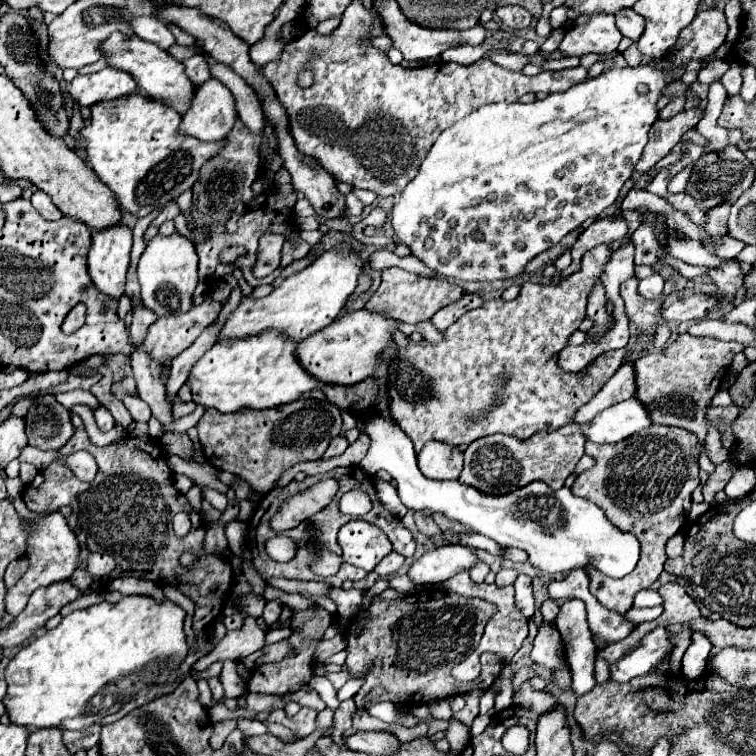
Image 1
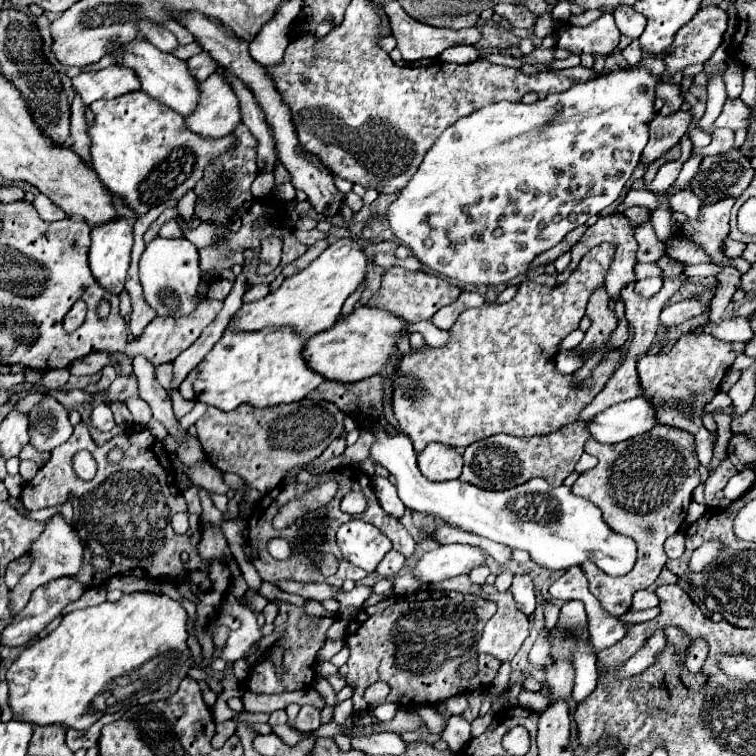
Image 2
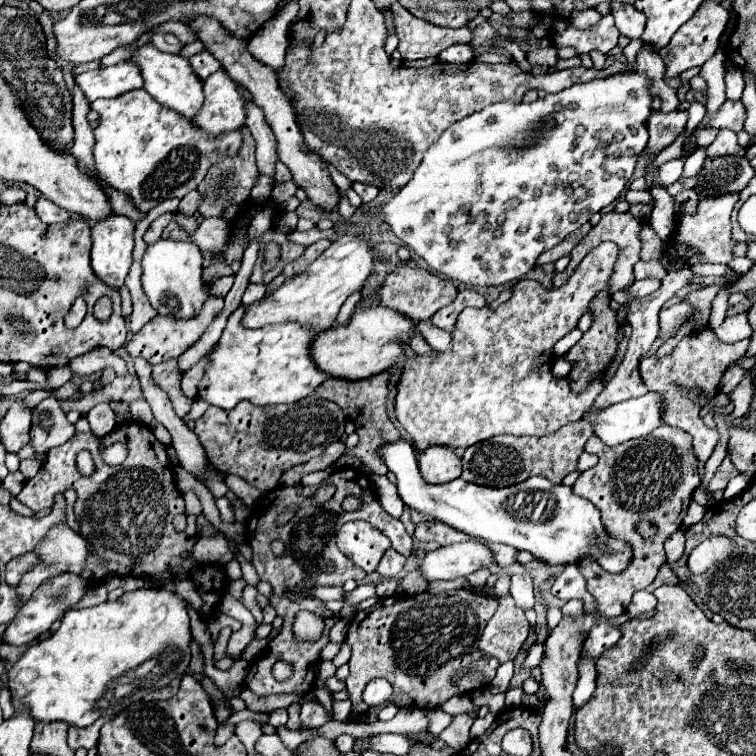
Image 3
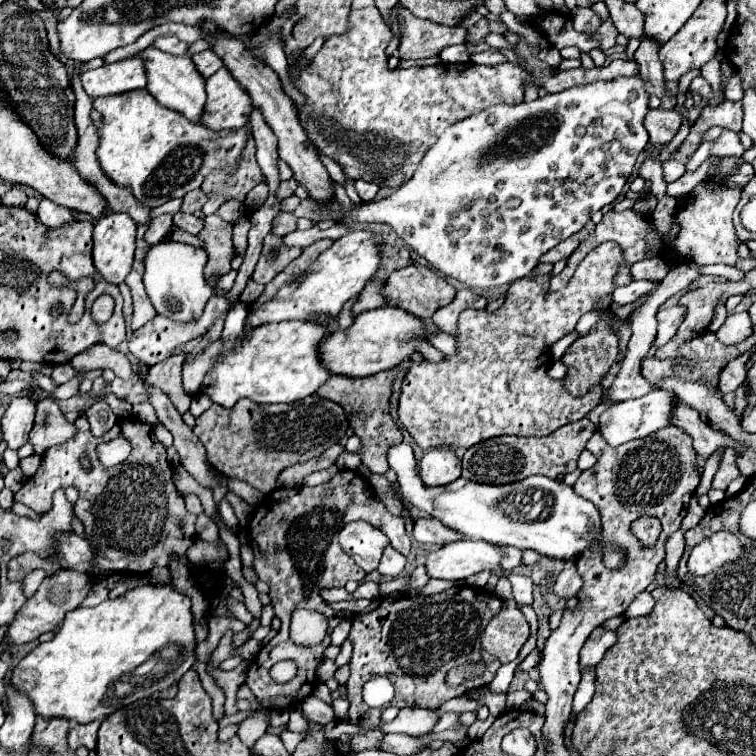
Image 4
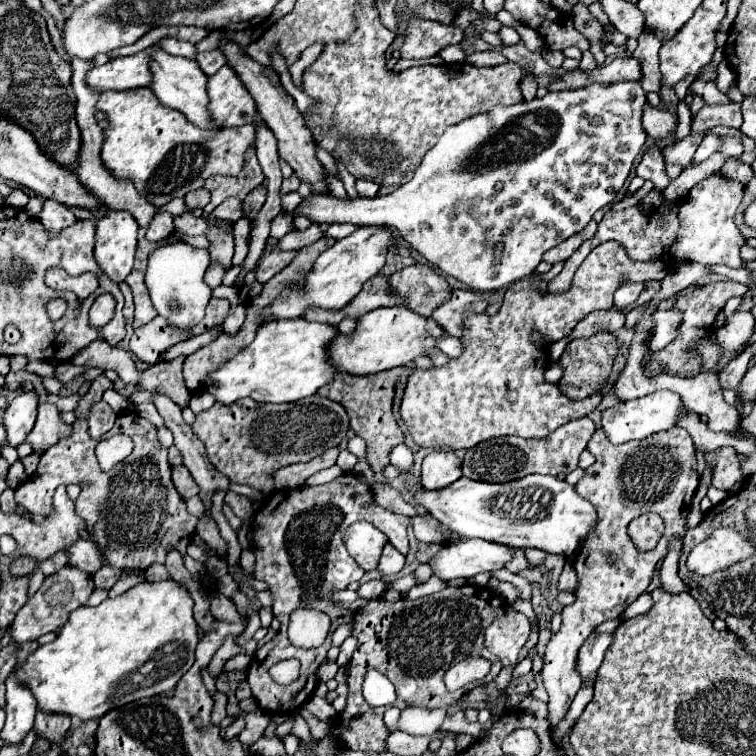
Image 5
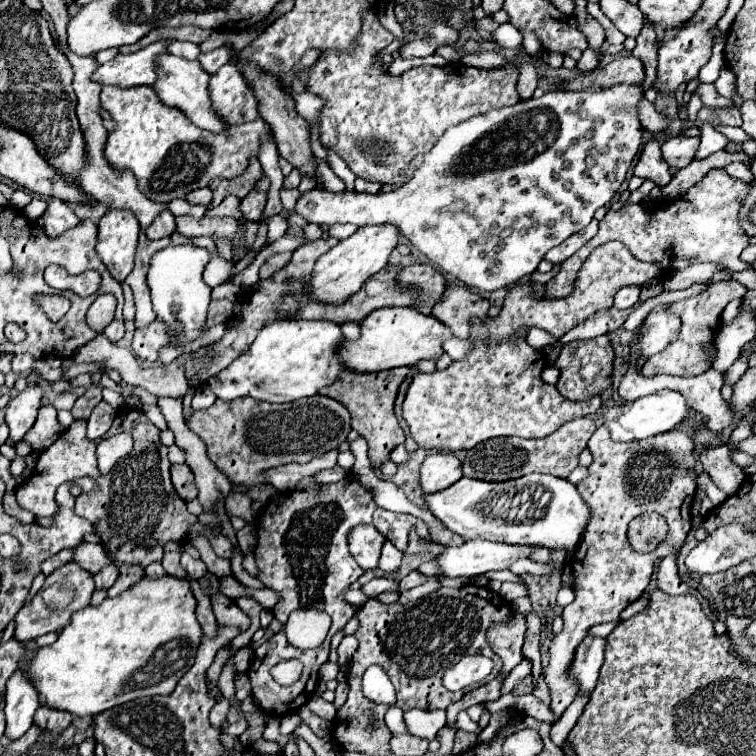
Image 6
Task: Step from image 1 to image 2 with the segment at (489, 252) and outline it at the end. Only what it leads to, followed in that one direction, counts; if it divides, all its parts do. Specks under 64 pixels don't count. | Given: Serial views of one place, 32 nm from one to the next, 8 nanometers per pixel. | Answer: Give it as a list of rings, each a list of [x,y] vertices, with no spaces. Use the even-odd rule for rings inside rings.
[[[630,68],[630,70],[614,70],[608,72],[604,76],[598,76],[590,82],[584,84],[576,84],[564,92],[558,94],[548,94],[544,100],[536,100],[534,104],[524,104],[524,102],[496,102],[496,104],[488,104],[486,108],[476,110],[474,114],[462,118],[460,122],[452,124],[450,128],[446,128],[442,132],[442,136],[434,142],[434,146],[426,152],[418,172],[412,176],[412,180],[408,182],[406,188],[402,188],[396,196],[396,200],[388,206],[386,210],[386,220],[392,228],[392,232],[396,234],[396,238],[406,244],[414,256],[418,260],[422,260],[432,272],[442,274],[450,280],[458,280],[462,284],[504,284],[510,282],[522,274],[526,274],[530,270],[532,260],[550,250],[552,246],[556,246],[558,242],[562,242],[562,238],[572,232],[574,228],[586,224],[586,220],[594,214],[600,214],[606,206],[610,206],[622,192],[624,184],[628,182],[628,178],[632,176],[642,150],[648,142],[648,122],[652,120],[654,112],[654,86],[656,86],[658,78],[652,76],[648,70],[638,70],[638,68]]]

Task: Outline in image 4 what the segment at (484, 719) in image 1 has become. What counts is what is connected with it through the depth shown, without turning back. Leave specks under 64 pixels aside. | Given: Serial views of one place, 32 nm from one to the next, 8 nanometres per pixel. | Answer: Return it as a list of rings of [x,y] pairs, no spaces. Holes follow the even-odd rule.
[[[490,716],[486,722],[480,722],[480,720],[476,720],[472,726],[468,726],[466,728],[466,732],[468,732],[468,736],[472,738],[472,740],[476,740],[476,738],[480,738],[480,736],[484,736],[484,732],[490,728],[490,724],[494,722],[494,718]]]

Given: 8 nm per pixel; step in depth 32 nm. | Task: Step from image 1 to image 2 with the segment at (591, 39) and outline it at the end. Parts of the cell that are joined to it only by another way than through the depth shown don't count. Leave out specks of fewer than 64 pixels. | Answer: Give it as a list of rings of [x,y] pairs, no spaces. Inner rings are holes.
[[[602,14],[592,28],[574,28],[570,24],[560,22],[556,26],[558,36],[558,48],[568,48],[572,54],[584,54],[584,52],[598,52],[598,54],[610,54],[620,40],[620,32],[616,28],[612,14]]]

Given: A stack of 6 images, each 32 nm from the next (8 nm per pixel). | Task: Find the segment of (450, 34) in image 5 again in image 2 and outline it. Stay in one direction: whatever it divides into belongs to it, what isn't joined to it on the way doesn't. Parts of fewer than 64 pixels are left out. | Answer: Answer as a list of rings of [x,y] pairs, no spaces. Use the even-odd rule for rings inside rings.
[[[390,2],[386,6],[382,6],[382,10],[390,16],[392,22],[392,36],[396,36],[398,40],[398,50],[402,52],[402,58],[406,62],[414,62],[414,60],[424,60],[424,58],[438,58],[440,52],[444,52],[450,46],[456,44],[474,44],[480,38],[480,28],[464,28],[464,30],[452,30],[452,28],[436,28],[430,24],[424,24],[412,16],[408,16],[404,12],[404,8],[398,2]]]

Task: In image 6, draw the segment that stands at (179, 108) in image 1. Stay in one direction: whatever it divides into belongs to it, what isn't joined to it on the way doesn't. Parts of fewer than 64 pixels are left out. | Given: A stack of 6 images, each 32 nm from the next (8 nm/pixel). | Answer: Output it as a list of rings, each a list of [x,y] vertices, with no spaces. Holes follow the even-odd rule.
[[[164,54],[158,58],[158,80],[154,82],[154,90],[158,92],[164,104],[180,108],[196,126],[214,134],[222,134],[230,126],[224,124],[224,120],[220,120],[216,112],[212,112],[212,104],[210,104],[212,100],[208,96],[208,80],[210,80],[210,74],[204,72],[200,62],[190,62],[172,54]]]

